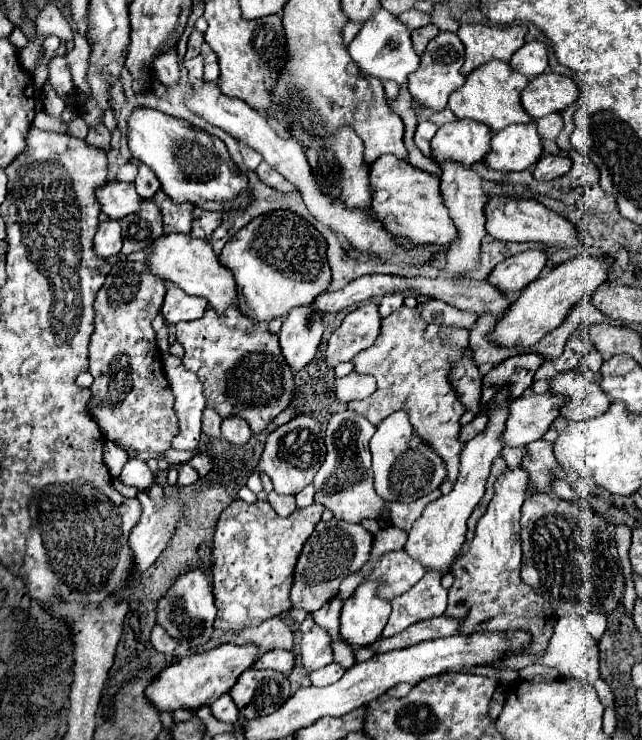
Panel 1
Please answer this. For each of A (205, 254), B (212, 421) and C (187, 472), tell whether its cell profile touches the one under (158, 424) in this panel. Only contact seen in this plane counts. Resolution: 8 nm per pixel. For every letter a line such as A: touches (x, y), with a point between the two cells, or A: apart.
A: touches (154, 274)
B: apart
C: apart

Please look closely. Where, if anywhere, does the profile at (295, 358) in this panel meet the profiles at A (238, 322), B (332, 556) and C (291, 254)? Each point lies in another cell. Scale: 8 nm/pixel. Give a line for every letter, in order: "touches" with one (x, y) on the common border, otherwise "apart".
A: touches (282, 355)
B: apart
C: touches (296, 308)

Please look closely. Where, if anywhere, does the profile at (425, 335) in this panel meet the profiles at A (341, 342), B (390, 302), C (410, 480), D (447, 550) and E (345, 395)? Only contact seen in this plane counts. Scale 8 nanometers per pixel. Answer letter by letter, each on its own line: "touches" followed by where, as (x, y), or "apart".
A: touches (369, 345)
B: touches (393, 311)
C: touches (418, 437)
D: touches (459, 463)
E: touches (372, 392)

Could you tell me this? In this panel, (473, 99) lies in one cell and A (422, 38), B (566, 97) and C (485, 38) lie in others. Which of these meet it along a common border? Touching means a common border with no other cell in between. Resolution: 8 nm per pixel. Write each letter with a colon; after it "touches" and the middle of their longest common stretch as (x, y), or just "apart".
A: apart
B: touches (522, 104)
C: touches (486, 62)

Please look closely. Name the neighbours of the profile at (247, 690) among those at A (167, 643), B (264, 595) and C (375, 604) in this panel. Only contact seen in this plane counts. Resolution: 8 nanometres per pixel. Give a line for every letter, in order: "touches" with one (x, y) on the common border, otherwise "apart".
A: apart
B: apart
C: apart

